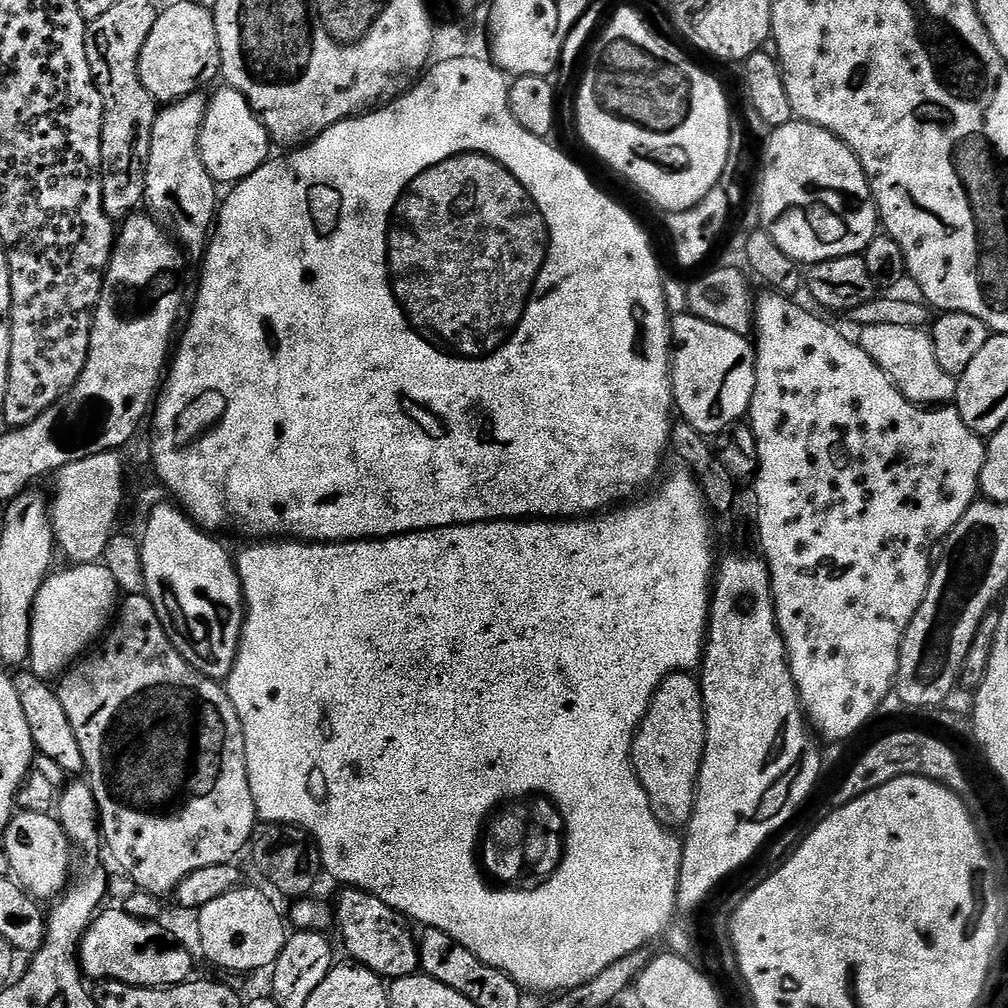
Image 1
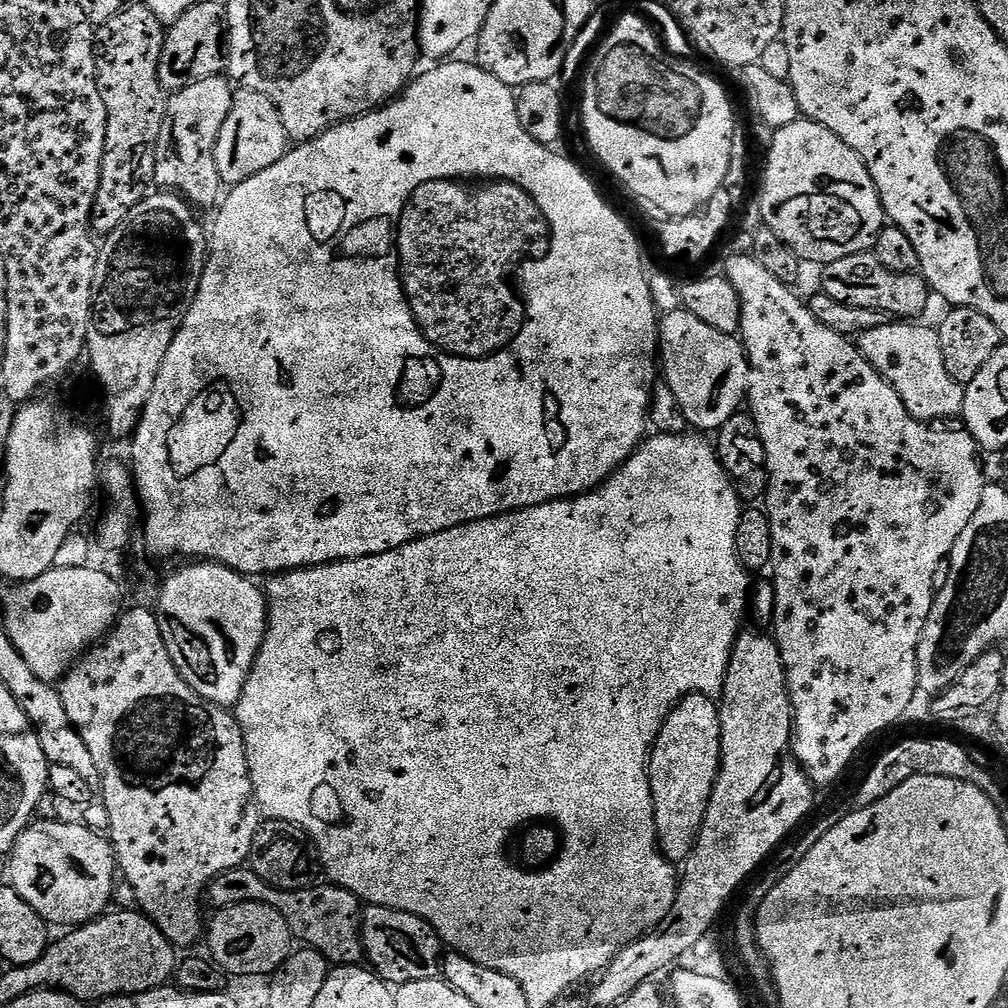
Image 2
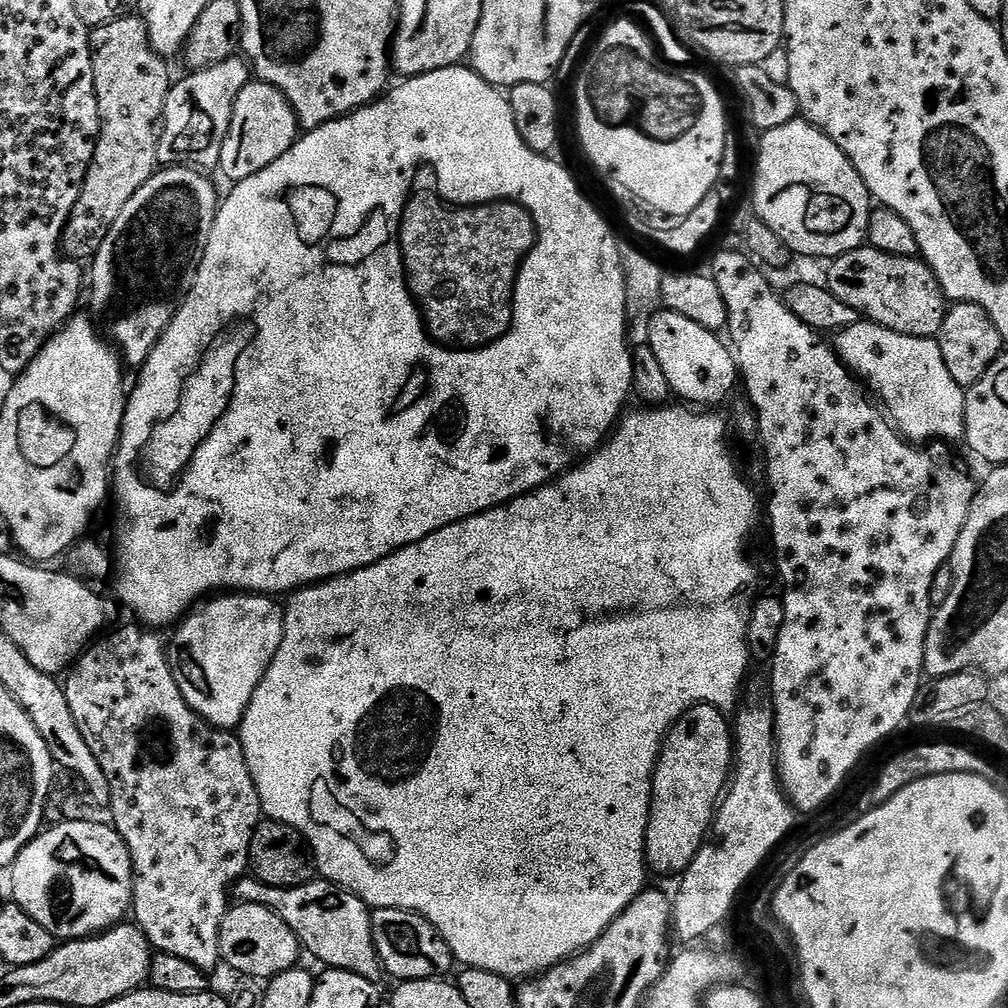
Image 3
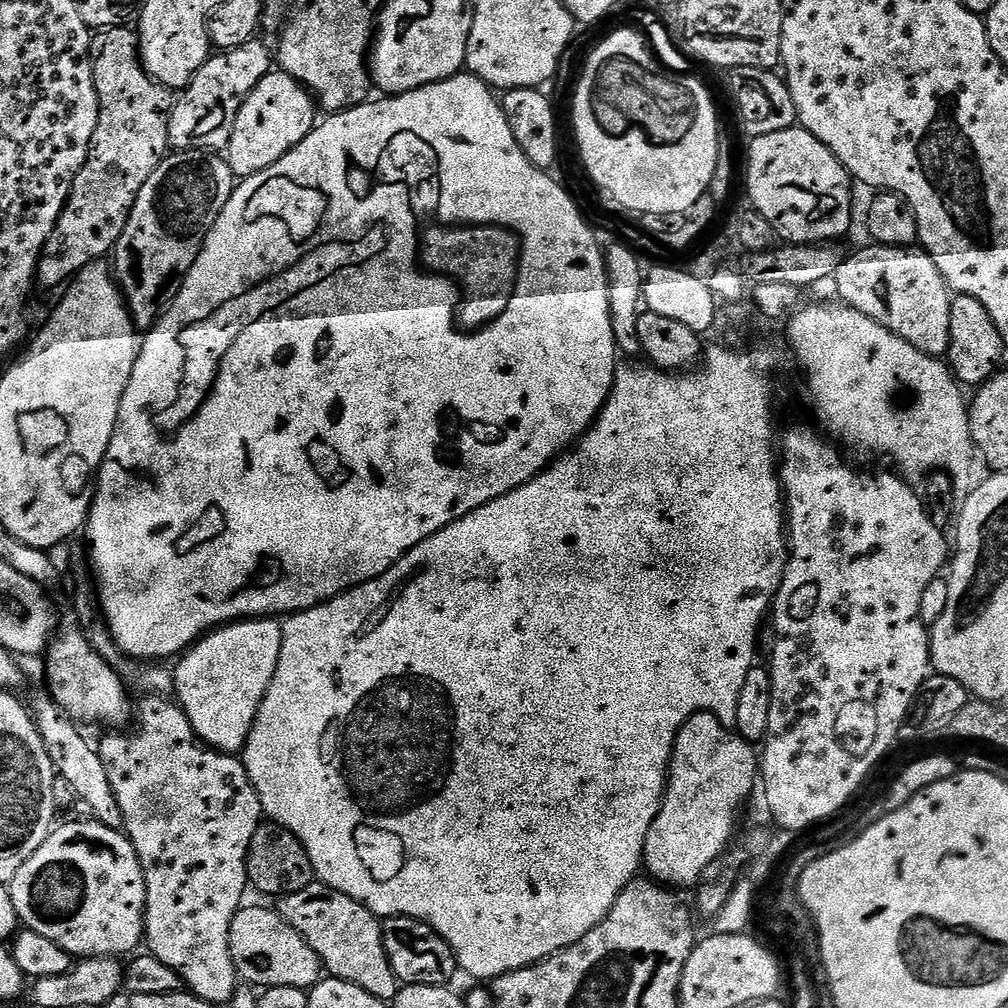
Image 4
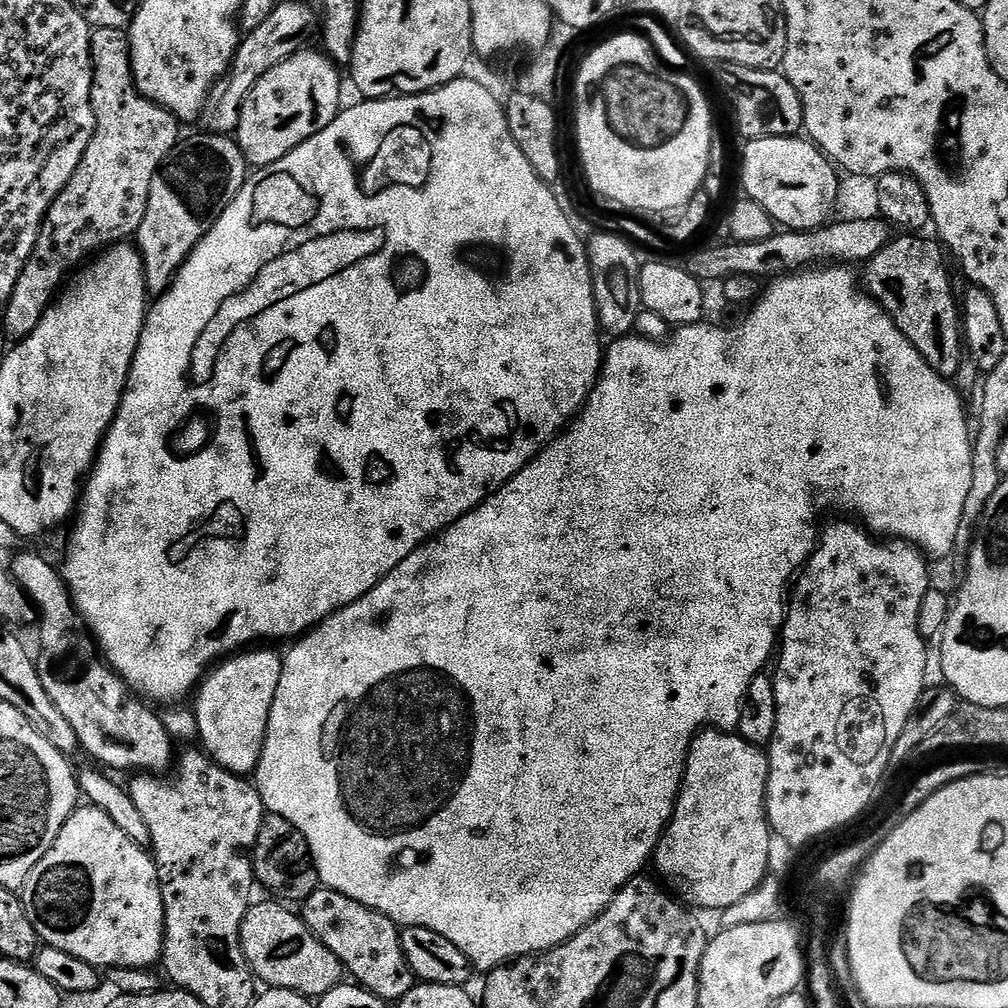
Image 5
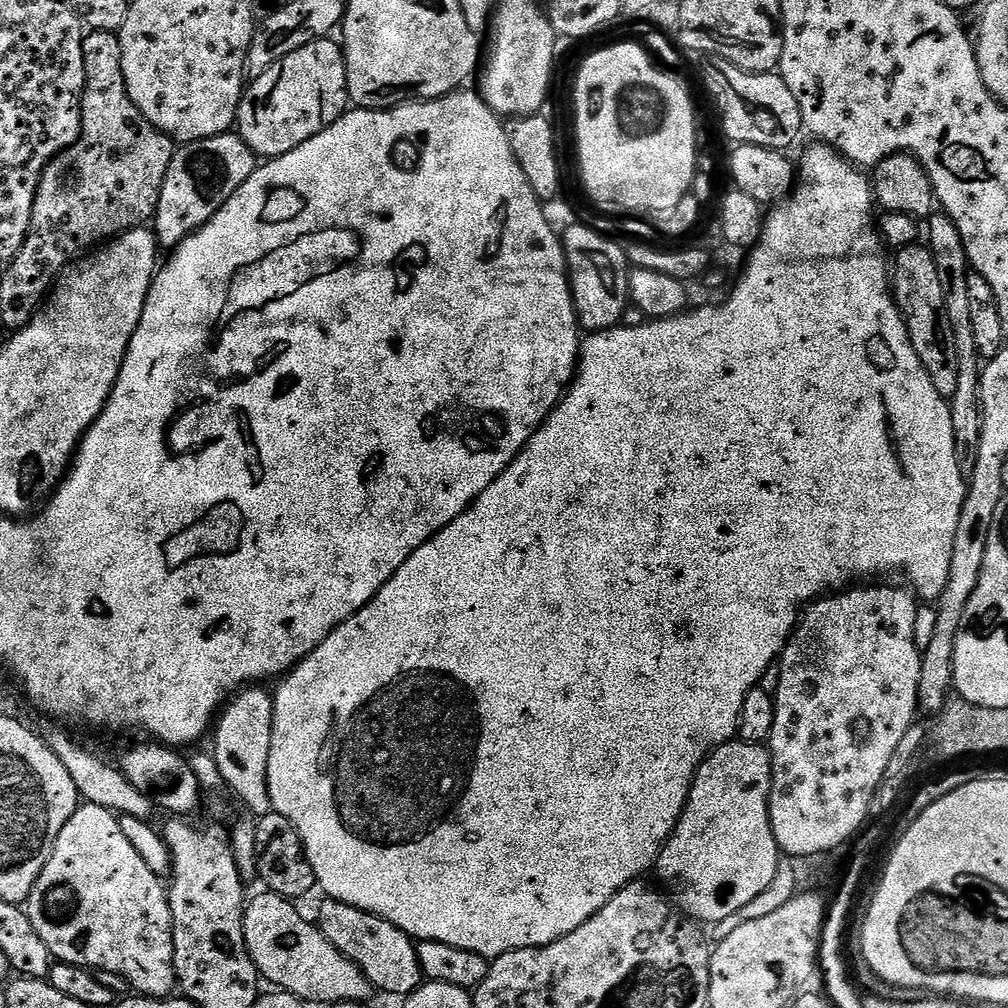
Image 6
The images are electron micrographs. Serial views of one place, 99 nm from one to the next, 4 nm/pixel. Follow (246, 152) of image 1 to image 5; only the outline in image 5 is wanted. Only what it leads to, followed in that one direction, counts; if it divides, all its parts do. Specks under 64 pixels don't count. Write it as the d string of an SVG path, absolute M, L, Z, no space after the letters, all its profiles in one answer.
M308 51L295 52L293 56L278 62L278 66L274 66L266 74L262 74L262 78L258 78L254 90L250 90L250 94L240 108L240 124L236 127L234 139L240 145L242 154L253 169L265 168L286 158L286 154L290 154L298 146L302 146L302 142L306 142L310 138L314 138L314 134L326 130L326 126L330 126L330 122L334 122L334 118L342 111L340 76L336 73L339 72L337 65L333 64L323 51Z

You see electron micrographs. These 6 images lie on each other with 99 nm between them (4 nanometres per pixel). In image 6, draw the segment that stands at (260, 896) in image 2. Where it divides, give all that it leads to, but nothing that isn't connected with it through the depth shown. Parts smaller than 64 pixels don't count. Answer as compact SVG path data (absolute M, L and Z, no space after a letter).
M331 898L321 901L318 919L320 932L343 956L359 966L373 989L380 991L381 988L392 996L403 998L420 987L425 975L420 969L413 937L406 935L398 926L352 904L343 904L341 900Z

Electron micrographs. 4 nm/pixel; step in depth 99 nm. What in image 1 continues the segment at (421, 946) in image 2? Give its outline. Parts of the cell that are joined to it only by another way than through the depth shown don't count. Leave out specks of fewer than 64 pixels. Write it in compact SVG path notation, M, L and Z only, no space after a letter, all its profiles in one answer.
M345 887L340 901L334 904L334 920L340 924L340 936L351 959L381 978L415 976L420 968L420 949L417 937L412 937L409 925L378 898L361 888Z

